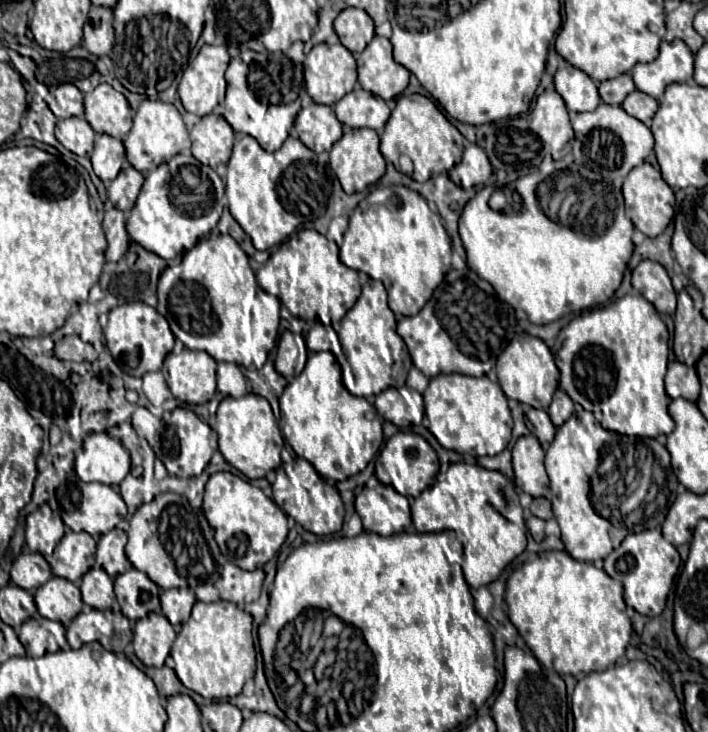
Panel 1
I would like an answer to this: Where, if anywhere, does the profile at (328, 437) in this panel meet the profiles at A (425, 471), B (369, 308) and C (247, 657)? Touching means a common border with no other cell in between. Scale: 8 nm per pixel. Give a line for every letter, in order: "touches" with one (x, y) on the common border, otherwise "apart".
A: touches (379, 451)
B: touches (352, 393)
C: apart

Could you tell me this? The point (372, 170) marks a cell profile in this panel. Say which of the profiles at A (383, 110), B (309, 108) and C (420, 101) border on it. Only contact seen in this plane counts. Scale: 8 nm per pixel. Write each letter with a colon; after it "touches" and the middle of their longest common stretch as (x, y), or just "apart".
A: touches (362, 127)
B: touches (335, 141)
C: touches (379, 149)

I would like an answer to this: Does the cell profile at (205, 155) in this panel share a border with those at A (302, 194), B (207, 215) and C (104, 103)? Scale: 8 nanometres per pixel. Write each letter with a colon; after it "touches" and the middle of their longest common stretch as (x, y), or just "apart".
A: touches (231, 151)
B: touches (200, 161)
C: apart

